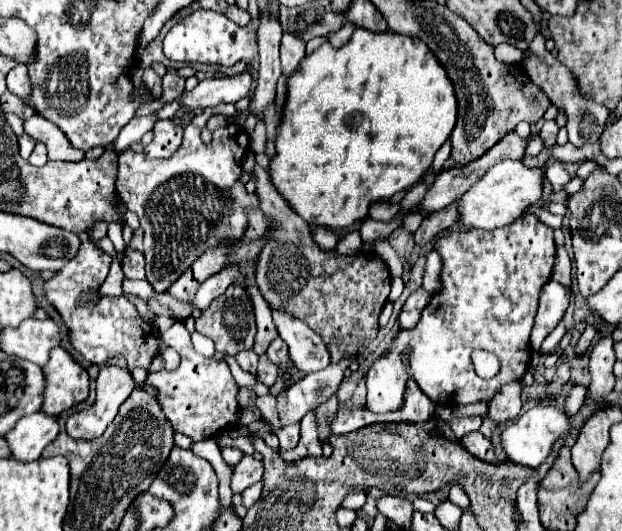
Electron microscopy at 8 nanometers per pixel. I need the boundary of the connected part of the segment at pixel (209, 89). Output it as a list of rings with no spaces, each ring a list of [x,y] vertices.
[[[243,72],[239,76],[223,76],[223,78],[209,78],[201,80],[193,90],[183,92],[181,106],[185,108],[207,108],[217,106],[221,102],[237,102],[241,98],[247,98],[251,90],[251,76],[249,72]]]

